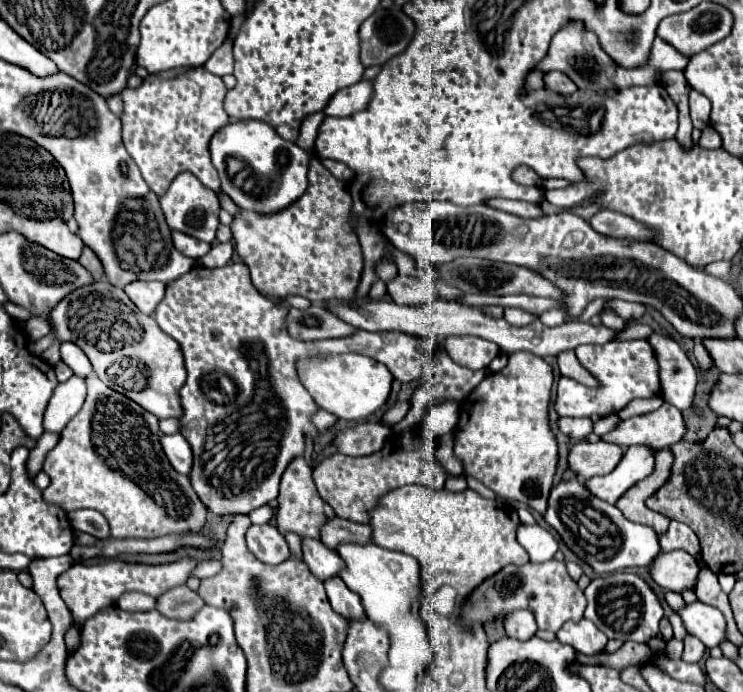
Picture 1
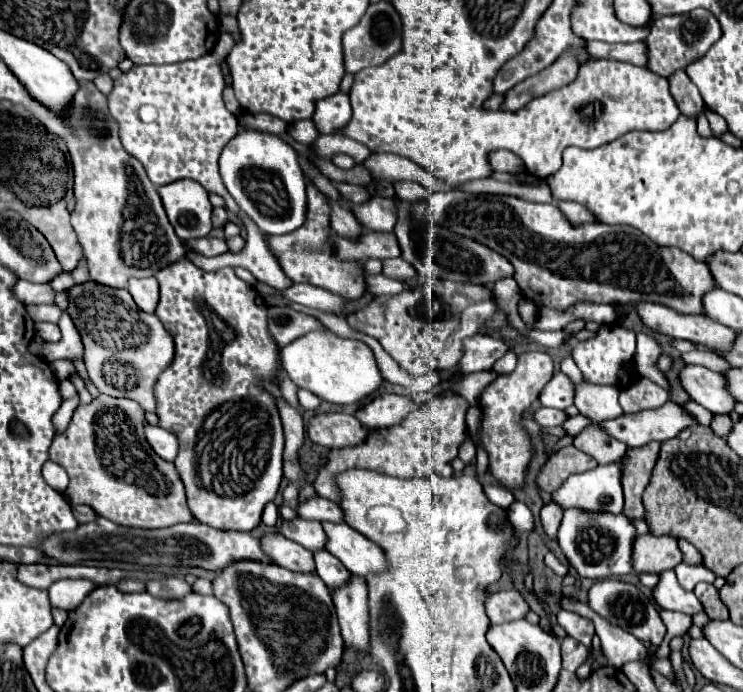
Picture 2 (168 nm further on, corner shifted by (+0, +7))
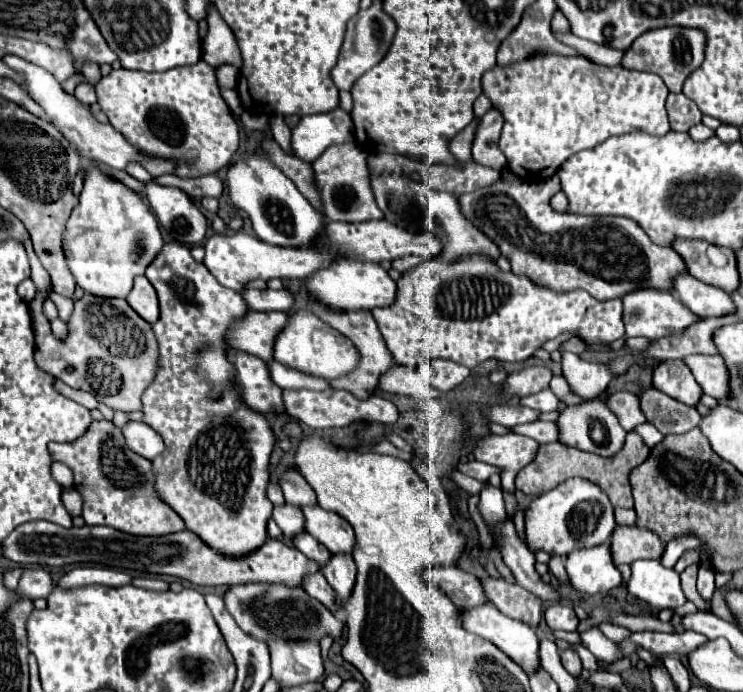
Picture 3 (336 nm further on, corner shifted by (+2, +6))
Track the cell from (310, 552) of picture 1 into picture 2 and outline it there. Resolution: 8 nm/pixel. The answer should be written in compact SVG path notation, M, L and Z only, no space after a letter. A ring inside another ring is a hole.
M295 516L293 520L283 520L281 534L311 552L325 548L325 532L315 520L305 520L299 516Z

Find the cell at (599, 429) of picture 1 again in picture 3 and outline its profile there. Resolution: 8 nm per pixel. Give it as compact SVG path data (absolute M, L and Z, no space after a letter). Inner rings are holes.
M537 421L537 423L525 423L521 427L513 427L515 433L527 435L535 439L537 443L555 443L559 441L559 425L555 421Z

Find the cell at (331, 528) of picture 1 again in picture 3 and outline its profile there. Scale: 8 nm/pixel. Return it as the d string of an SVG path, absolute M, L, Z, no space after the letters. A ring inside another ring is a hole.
M289 469L281 479L281 491L285 495L285 501L289 505L295 505L299 509L307 505L317 505L317 495L313 487L303 479L303 475L295 469Z

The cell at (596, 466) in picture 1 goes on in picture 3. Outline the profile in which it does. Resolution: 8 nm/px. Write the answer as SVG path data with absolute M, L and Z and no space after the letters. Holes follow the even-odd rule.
M587 401L577 407L565 407L561 411L561 417L557 419L557 423L561 423L561 439L559 441L565 445L571 445L571 447L577 447L581 451L611 457L617 451L621 451L625 445L627 431L617 423L617 417L609 411L609 407L599 401Z

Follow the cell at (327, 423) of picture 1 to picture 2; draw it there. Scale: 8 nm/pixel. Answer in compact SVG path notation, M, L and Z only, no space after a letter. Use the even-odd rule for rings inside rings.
M303 388L297 390L297 398L299 398L299 404L301 404L305 410L315 410L315 408L321 404L321 400L319 400L315 394L311 394L309 390L303 390Z

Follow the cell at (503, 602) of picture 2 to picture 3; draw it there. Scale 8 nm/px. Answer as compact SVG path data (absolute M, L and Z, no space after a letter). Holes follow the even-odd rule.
M431 567L423 575L427 583L441 587L459 609L469 611L481 605L493 605L481 585L481 579L473 573L467 573L459 567Z

